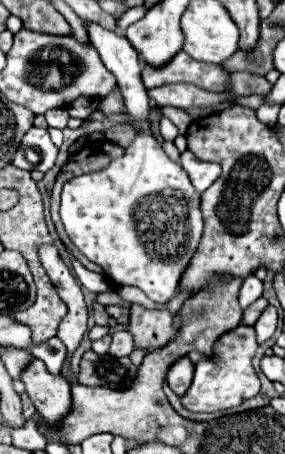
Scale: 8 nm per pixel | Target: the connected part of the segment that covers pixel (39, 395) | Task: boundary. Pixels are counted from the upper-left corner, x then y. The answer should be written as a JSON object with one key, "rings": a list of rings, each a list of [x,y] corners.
{"rings":[[[34,358],[20,374],[26,394],[34,402],[38,414],[50,424],[58,424],[72,406],[70,382],[62,374],[50,374],[42,360]]]}

